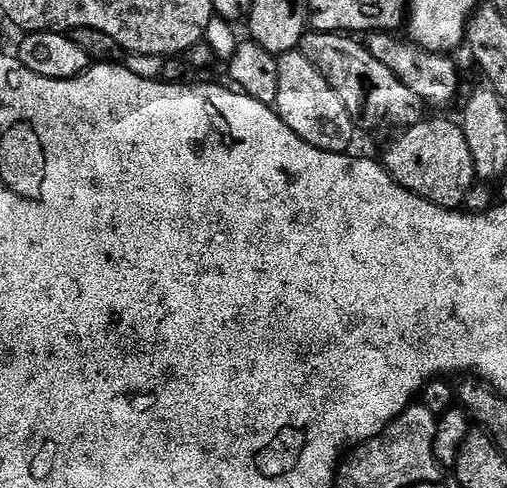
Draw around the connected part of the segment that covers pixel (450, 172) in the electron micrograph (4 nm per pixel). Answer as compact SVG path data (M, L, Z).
M448 115L432 116L397 132L400 134L384 149L382 164L399 185L414 195L443 209L459 210L466 199L466 191L478 181L474 158L460 121L444 117Z

